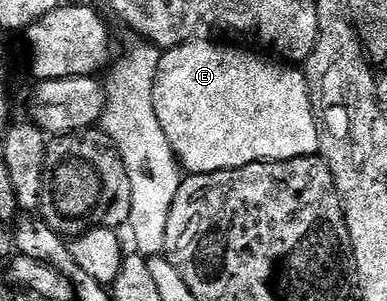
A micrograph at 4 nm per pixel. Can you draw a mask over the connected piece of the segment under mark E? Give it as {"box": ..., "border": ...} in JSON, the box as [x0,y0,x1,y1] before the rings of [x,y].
{"box":[154,41,319,174],"border":[[[213,41],[185,42],[165,51],[160,60],[160,68],[156,72],[154,107],[156,108],[156,120],[160,120],[160,128],[164,128],[164,136],[168,136],[168,144],[172,144],[174,157],[178,159],[183,171],[190,174],[211,174],[221,170],[244,168],[248,164],[257,162],[283,162],[293,158],[309,158],[319,153],[318,119],[314,109],[314,99],[310,97],[310,86],[306,83],[305,73],[293,65],[279,64],[250,48],[235,48],[230,44],[219,44],[217,41]]]}

